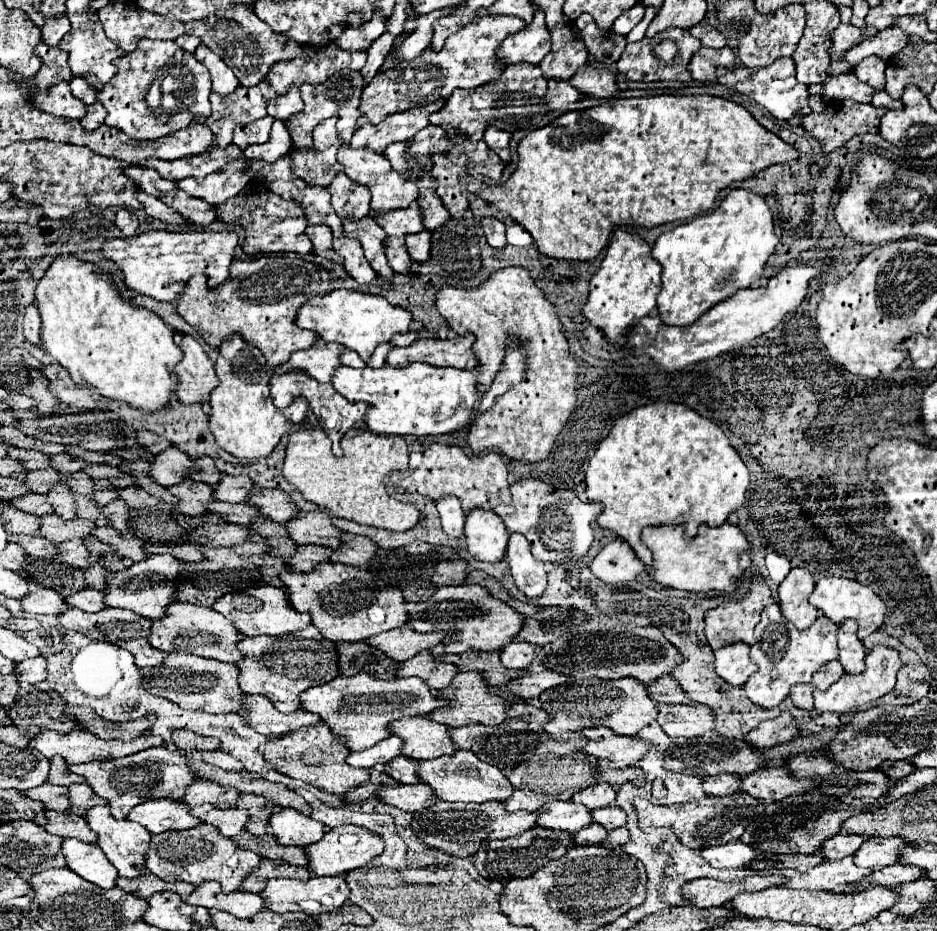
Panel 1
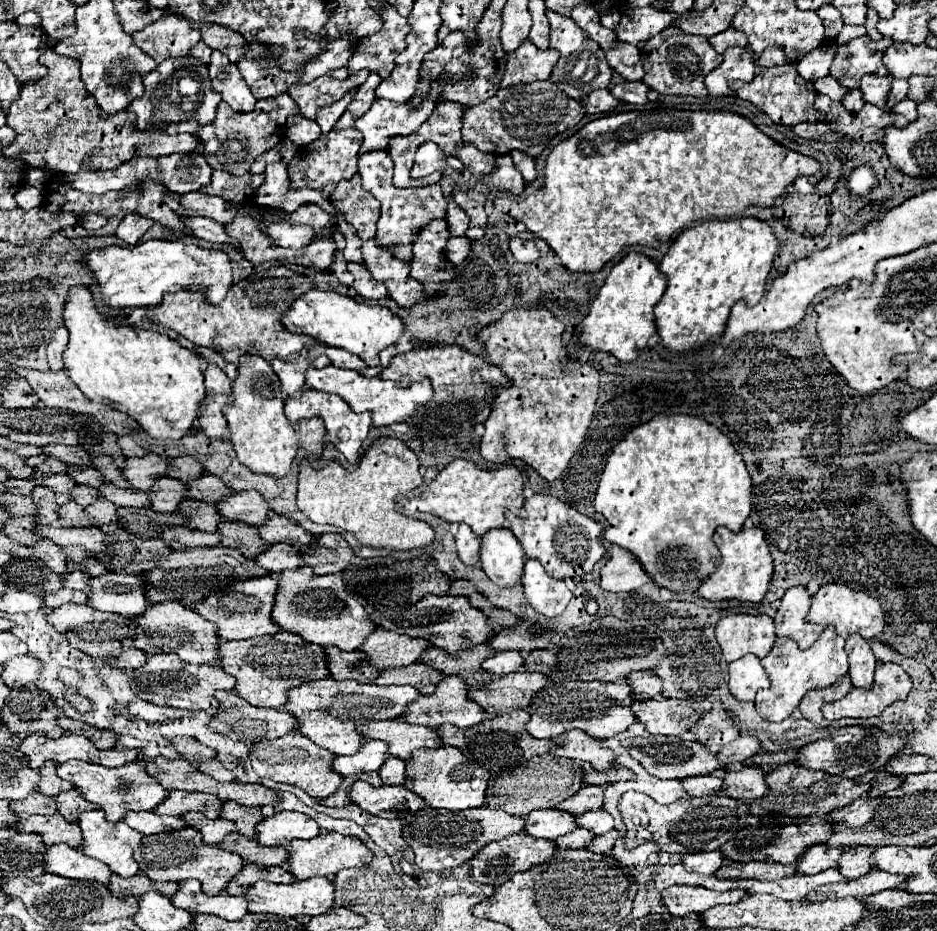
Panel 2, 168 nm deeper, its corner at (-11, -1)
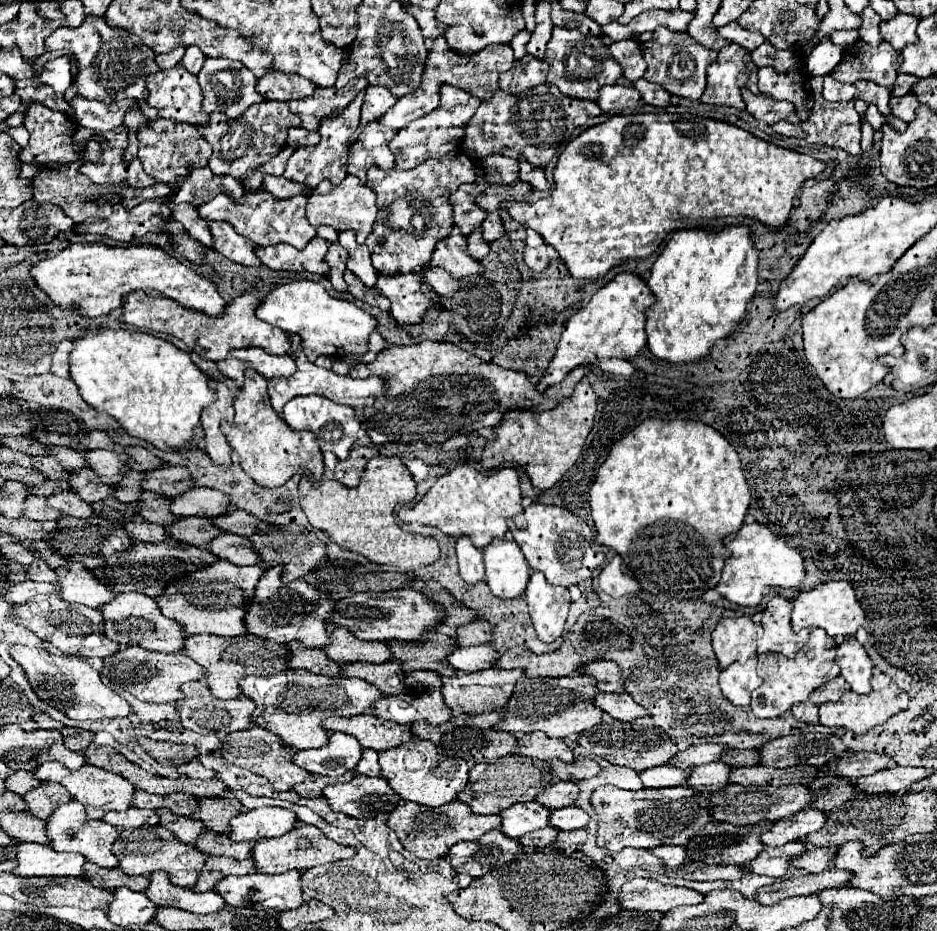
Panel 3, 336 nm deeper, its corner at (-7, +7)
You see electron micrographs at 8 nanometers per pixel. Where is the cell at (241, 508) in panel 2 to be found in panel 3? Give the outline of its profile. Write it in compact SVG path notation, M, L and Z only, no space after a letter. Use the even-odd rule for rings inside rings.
M194 487L186 491L184 495L176 497L170 511L178 517L190 517L190 515L204 515L214 517L222 515L222 511L232 509L230 495L222 495L222 491L214 491L208 487Z

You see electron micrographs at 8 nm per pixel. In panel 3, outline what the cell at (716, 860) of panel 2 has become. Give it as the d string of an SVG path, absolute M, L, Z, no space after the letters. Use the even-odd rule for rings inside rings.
M662 845L662 847L654 847L652 853L656 853L670 869L678 869L684 863L688 863L688 855L686 855L686 847L680 845Z

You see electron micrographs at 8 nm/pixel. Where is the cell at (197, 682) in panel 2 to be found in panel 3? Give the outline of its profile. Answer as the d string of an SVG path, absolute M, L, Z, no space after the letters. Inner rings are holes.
M126 647L120 653L106 657L104 667L102 667L102 679L110 681L112 685L132 693L140 701L150 701L150 703L172 703L182 699L182 683L204 679L206 671L194 663L188 655L170 655L170 653L158 653L158 651L146 651L144 647Z

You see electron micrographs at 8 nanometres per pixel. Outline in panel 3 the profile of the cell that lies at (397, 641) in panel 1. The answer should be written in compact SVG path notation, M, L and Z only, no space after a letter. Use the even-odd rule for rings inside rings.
M340 627L330 631L332 641L324 645L328 659L336 663L352 663L352 661L366 661L366 663L386 663L394 655L390 655L388 643L382 641L362 641L354 639L350 631L342 631Z

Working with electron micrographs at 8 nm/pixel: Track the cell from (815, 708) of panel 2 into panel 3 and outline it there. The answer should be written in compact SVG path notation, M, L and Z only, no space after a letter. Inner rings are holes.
M812 701L796 703L792 707L792 715L804 723L818 723L818 705L814 705Z

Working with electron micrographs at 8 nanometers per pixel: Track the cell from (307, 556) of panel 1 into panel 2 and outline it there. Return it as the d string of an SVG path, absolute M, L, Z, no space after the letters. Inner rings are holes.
M286 543L268 545L262 553L256 555L256 563L270 573L282 573L286 569L296 569L296 567L304 565L302 557L298 555L298 549L294 549Z

